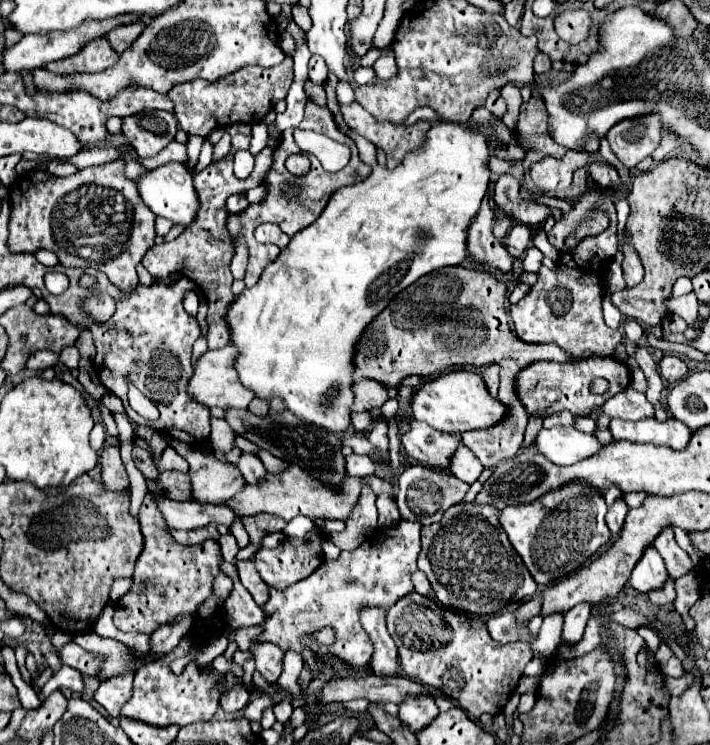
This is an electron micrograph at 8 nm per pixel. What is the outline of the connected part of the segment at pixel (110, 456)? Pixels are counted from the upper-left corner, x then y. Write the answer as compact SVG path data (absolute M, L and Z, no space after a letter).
M109 445L101 451L99 465L101 465L101 483L107 491L121 491L129 485L117 445Z

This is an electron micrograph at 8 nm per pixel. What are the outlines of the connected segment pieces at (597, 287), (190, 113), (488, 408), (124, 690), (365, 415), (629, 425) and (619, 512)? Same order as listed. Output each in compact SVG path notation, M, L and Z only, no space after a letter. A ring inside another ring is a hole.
M591 193L582 195L578 199L580 201L574 204L574 210L577 212L563 213L563 219L557 221L553 229L547 233L549 241L561 251L561 257L557 261L557 271L539 269L539 279L531 287L531 293L523 297L517 305L513 305L509 309L509 315L513 319L513 329L517 331L517 337L525 343L555 343L575 359L587 359L589 355L607 357L613 355L615 345L623 339L619 331L607 327L601 311L603 267L607 261L611 261L611 257L617 251L617 235L615 235L617 215L613 207L614 196ZM590 201L603 203L603 211L609 217L609 227L595 237L581 239L577 249L569 251L565 247L564 240L572 234L585 215L581 203L587 203L588 208Z
M287 57L283 63L263 69L263 67L243 67L231 75L217 81L193 81L181 83L169 91L169 99L175 105L175 117L179 127L187 135L207 137L217 127L227 127L231 123L259 123L267 111L275 107L279 99L285 99L289 85L293 81L293 59Z
M451 371L421 385L411 399L413 417L429 423L445 433L465 433L473 429L489 429L507 419L509 407L491 397L483 377L475 371Z
M123 675L101 683L99 689L95 691L95 701L103 705L111 717L119 717L119 709L131 699L131 693L133 693L133 679L129 679L129 675Z
M371 411L353 413L353 429L355 431L367 431L367 429L371 429L373 423L375 423L375 417Z
M611 419L609 431L615 441L625 439L633 443L655 443L679 451L689 445L693 435L693 431L677 419L669 419L665 423L659 423L657 419L641 419L641 421Z
M617 499L617 501L609 507L609 511L607 511L607 525L609 525L609 529L611 529L613 535L619 535L619 533L621 533L627 511L629 511L629 509L627 509L627 505L625 505L623 499Z

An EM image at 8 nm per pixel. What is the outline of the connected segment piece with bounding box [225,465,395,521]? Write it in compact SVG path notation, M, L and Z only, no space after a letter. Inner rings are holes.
M299 465L289 467L285 473L281 475L267 475L259 487L247 485L243 491L239 491L235 495L233 501L225 501L231 509L241 511L241 515L257 515L257 513L271 513L277 517L283 517L285 521L291 521L295 515L305 515L309 519L341 519L347 521L351 517L353 507L359 501L361 489L363 487L371 487L375 495L379 493L391 493L391 497L395 497L395 485L391 481L385 481L377 475L369 475L369 477L345 477L339 485L325 485L319 479L313 479L305 469L301 469Z

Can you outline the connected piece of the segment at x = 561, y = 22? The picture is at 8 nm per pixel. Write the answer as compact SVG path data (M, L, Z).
M561 11L555 19L555 29L563 41L581 43L589 37L591 23L591 15L587 11Z

